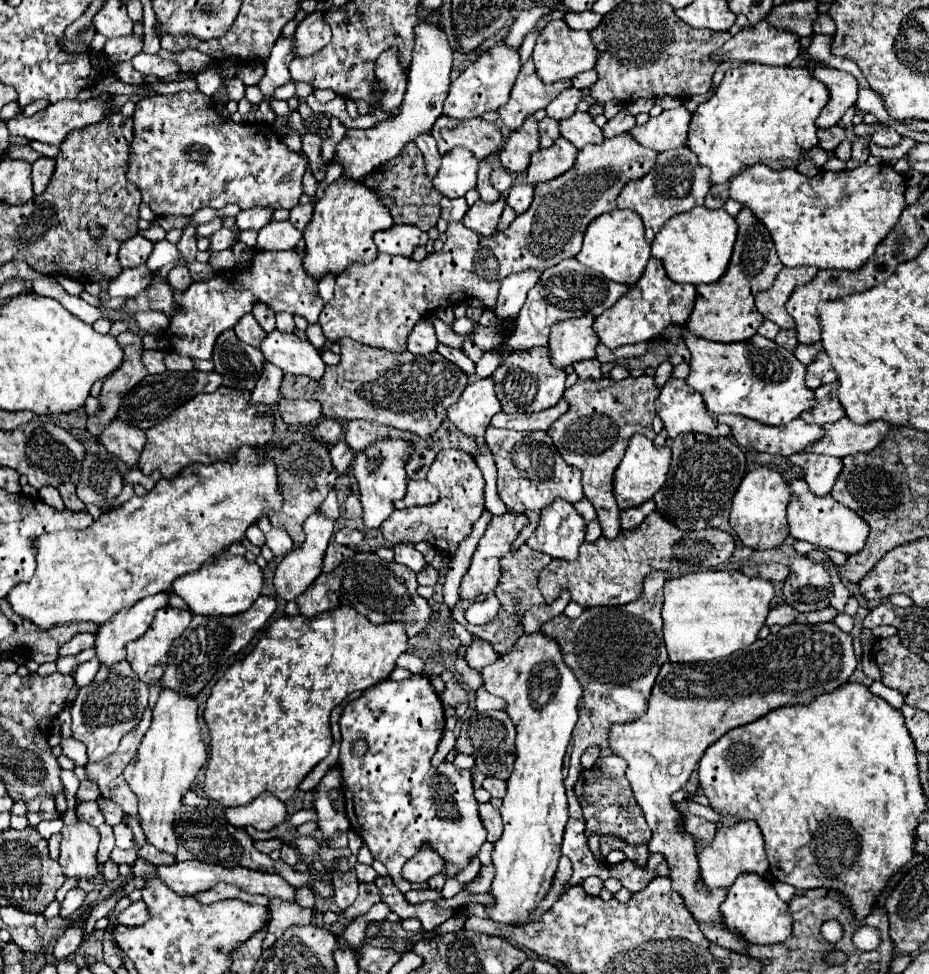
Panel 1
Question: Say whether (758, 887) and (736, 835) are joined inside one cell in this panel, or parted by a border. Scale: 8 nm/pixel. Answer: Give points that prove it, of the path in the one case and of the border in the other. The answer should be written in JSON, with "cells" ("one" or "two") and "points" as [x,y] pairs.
{"cells":"two","points":[[728,889],[732,887],[732,884],[735,884],[736,878],[739,875],[743,875],[743,873],[746,872],[755,872],[757,875],[768,877]]}

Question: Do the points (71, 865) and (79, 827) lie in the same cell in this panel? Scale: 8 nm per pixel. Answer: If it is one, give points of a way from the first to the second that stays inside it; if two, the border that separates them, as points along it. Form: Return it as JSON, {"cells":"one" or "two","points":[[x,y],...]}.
{"cells":"one","points":[[73,847]]}

